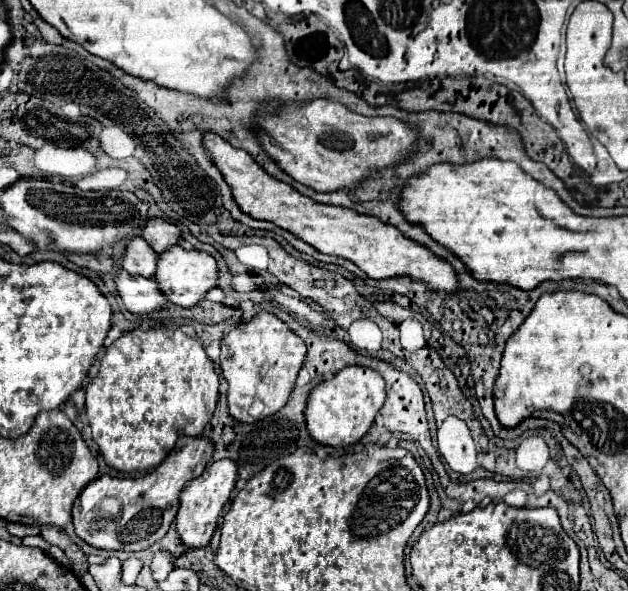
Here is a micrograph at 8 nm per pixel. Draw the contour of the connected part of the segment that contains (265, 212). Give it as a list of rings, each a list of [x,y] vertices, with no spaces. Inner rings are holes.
[[[215,133],[203,135],[203,147],[211,159],[211,163],[221,171],[225,183],[231,187],[231,195],[239,209],[253,219],[263,219],[279,225],[289,231],[297,239],[309,243],[319,253],[337,255],[351,259],[359,269],[363,269],[371,279],[387,279],[393,275],[409,275],[415,281],[423,281],[433,289],[443,289],[445,293],[457,289],[457,275],[453,267],[435,257],[427,247],[407,239],[399,229],[381,223],[377,217],[361,215],[351,209],[331,207],[315,203],[307,199],[291,185],[277,181],[269,173],[265,173],[247,151],[239,151],[231,147],[225,139]]]

